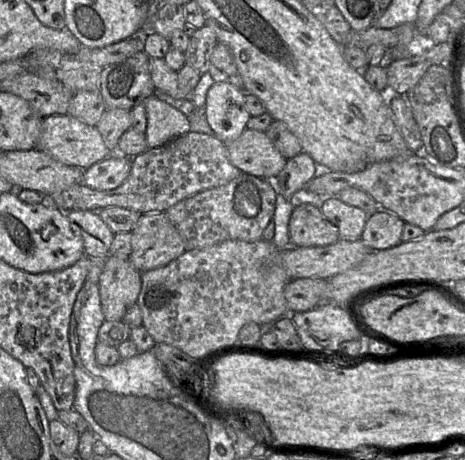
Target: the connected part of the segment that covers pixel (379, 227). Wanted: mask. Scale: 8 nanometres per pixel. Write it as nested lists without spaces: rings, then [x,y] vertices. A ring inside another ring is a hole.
[[[379,209],[368,215],[361,240],[370,249],[384,250],[397,246],[405,222],[392,212]]]

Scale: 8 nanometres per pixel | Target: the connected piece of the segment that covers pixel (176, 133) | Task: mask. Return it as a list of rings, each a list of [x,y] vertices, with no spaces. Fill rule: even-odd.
[[[155,95],[144,100],[147,113],[146,139],[149,148],[161,147],[171,140],[191,131],[191,120],[183,112],[158,99]]]

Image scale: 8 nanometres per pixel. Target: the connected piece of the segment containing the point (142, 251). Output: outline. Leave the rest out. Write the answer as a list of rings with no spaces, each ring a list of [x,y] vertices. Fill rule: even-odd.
[[[164,212],[141,215],[131,231],[129,260],[140,273],[165,266],[185,251],[181,235]]]

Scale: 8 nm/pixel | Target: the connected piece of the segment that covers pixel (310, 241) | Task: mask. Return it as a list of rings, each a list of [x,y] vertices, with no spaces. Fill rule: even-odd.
[[[296,200],[289,220],[290,244],[294,247],[331,245],[339,240],[337,228],[328,221],[319,208],[319,200]]]

